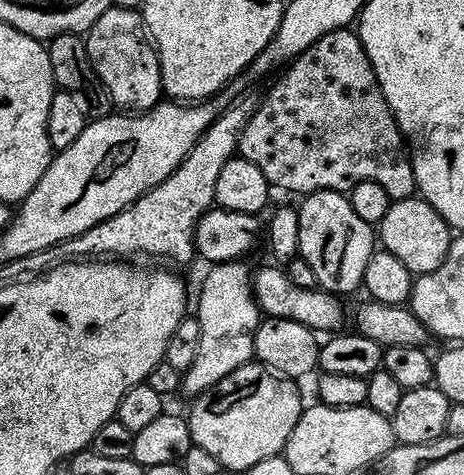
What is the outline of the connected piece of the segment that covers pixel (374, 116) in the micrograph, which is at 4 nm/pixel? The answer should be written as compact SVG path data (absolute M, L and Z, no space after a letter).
M343 27L337 31L326 33L326 37L318 37L318 41L314 41L314 45L310 45L310 49L303 51L299 57L283 68L280 77L281 79L265 93L264 100L261 98L257 102L256 110L246 121L246 125L240 134L239 158L250 161L253 165L258 165L258 169L262 169L262 177L266 177L266 181L273 188L281 187L284 191L300 191L301 196L311 195L313 191L347 193L351 191L354 185L358 185L362 181L378 181L378 185L382 185L382 189L386 189L386 193L394 201L413 198L417 186L416 178L412 172L412 160L409 152L402 146L400 126L392 115L390 105L386 105L386 97L382 93L380 83L377 81L374 69L370 65L370 57L364 46L360 44L360 36L355 30Z

